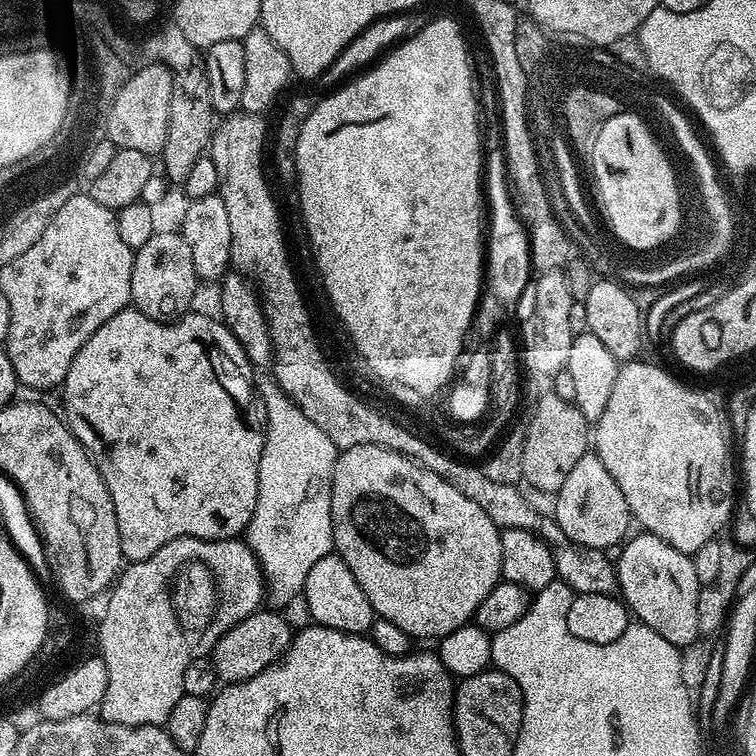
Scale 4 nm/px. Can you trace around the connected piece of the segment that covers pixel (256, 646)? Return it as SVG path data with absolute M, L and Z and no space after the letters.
M261 608L252 612L242 622L231 627L215 644L210 653L217 677L227 685L240 684L256 677L262 670L283 657L285 650L292 643L293 628L270 608Z

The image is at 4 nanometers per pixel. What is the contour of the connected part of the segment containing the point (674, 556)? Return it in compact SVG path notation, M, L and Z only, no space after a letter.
M643 530L637 533L619 549L620 557L614 560L619 595L639 623L650 626L654 634L662 634L662 638L676 648L688 648L701 636L698 598L702 585L698 574L694 574L691 555L674 550L674 546L662 542L662 538L654 534Z

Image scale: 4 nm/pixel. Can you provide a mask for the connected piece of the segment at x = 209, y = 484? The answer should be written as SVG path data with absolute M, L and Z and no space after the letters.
M135 307L124 308L118 314L114 314L114 318L98 326L94 334L90 334L82 350L74 354L74 362L70 362L70 370L62 385L63 419L98 466L110 490L110 498L114 502L114 514L118 518L118 538L124 559L128 562L150 558L154 550L162 550L166 542L174 542L183 536L199 540L230 540L239 537L247 529L254 514L254 506L258 502L258 466L262 462L262 446L268 423L260 393L256 390L254 365L223 319L215 315L203 316L196 311L189 311L171 322L165 322L152 320L146 314L136 311Z

